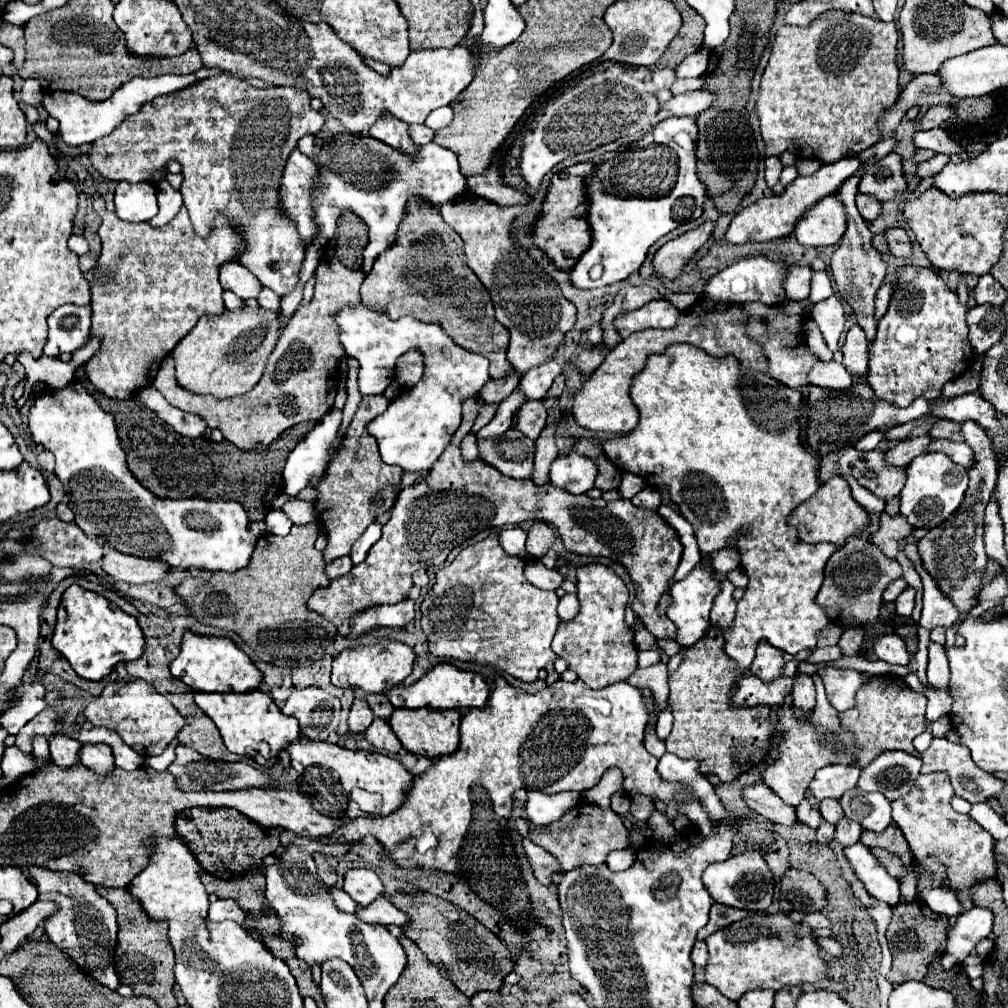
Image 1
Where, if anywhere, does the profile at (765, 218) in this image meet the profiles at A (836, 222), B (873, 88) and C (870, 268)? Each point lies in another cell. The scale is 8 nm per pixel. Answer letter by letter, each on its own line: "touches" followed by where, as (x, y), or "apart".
A: touches (810, 209)
B: touches (838, 159)
C: touches (849, 178)

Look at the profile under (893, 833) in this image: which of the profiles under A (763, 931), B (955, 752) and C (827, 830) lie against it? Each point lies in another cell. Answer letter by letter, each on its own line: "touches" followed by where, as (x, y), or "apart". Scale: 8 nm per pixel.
A: apart
B: apart
C: apart

